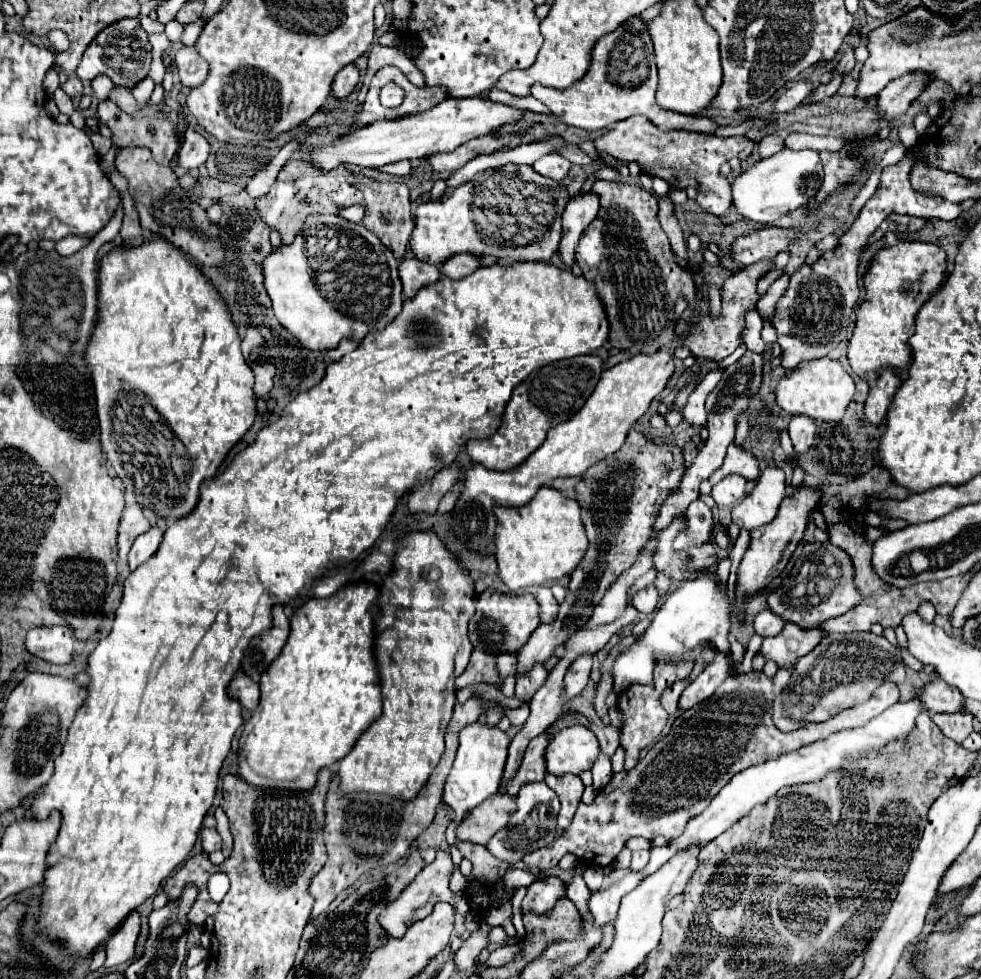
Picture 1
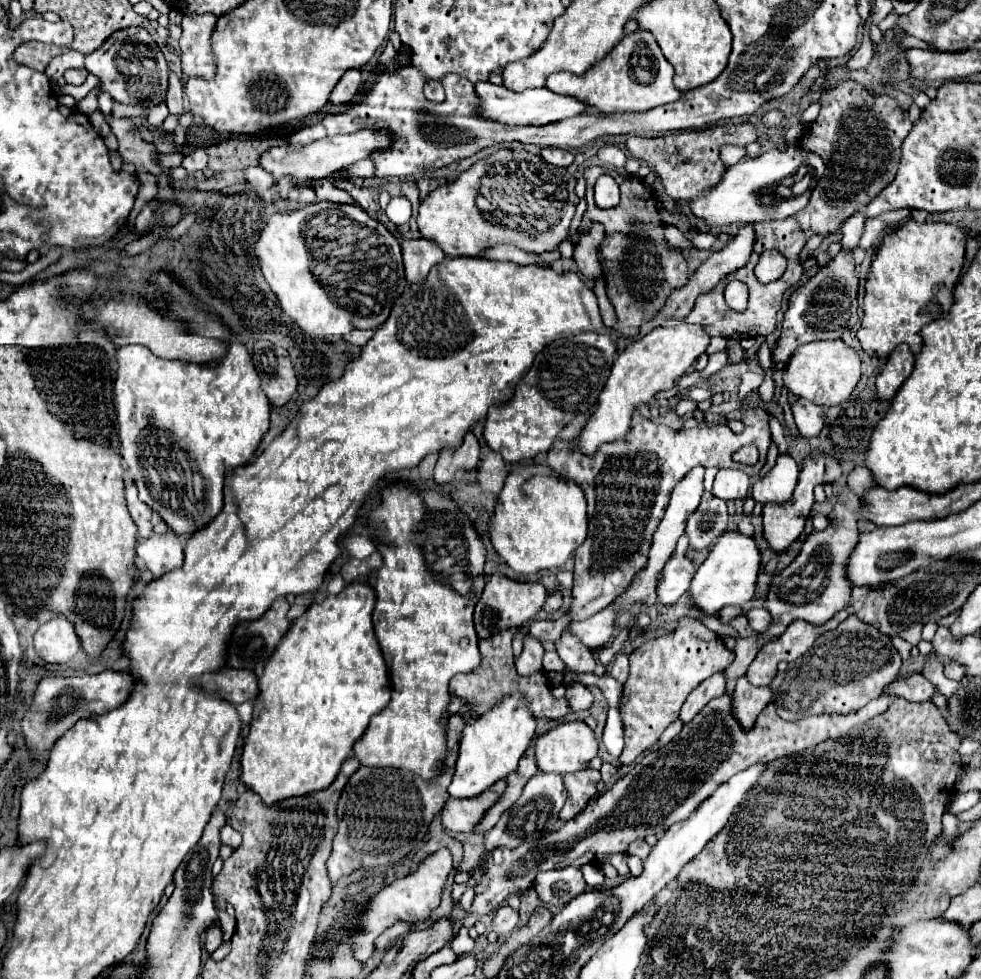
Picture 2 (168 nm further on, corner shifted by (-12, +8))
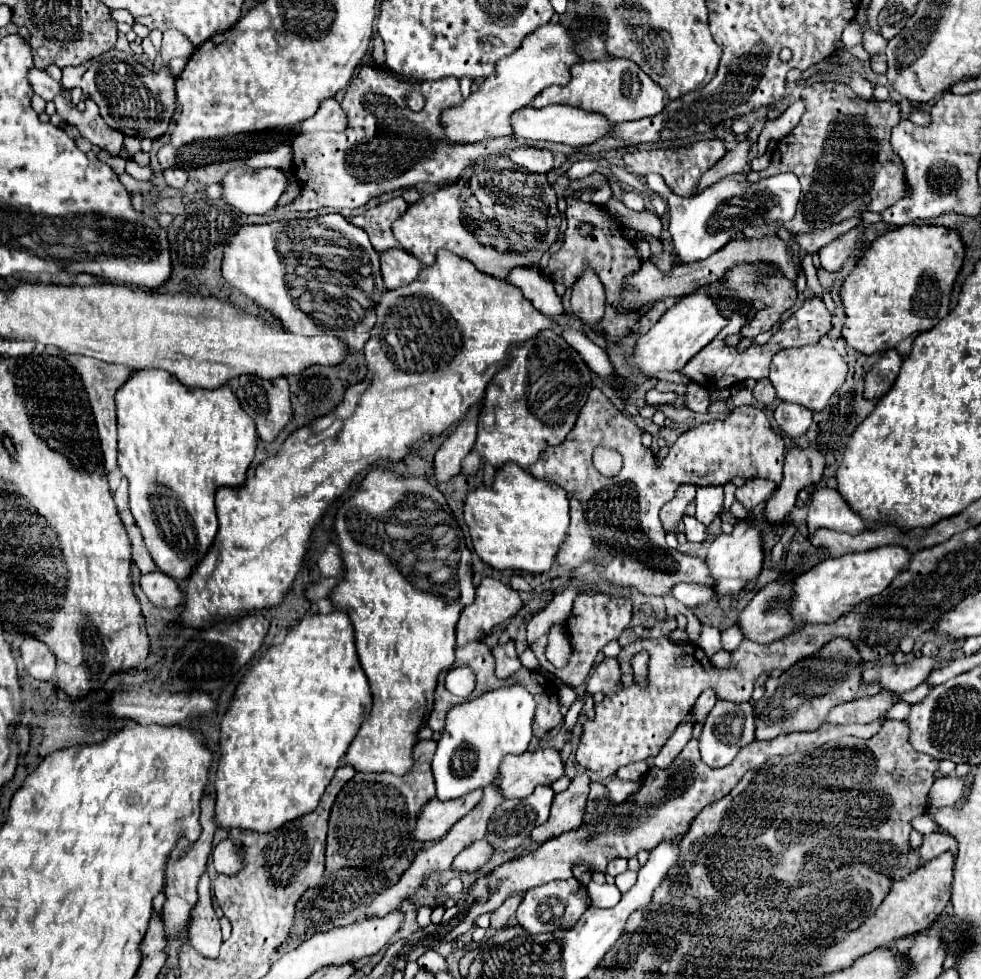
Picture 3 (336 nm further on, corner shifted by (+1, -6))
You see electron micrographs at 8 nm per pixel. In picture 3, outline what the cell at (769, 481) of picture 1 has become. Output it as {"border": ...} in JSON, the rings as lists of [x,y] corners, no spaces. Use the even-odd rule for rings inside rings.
{"border":[[[747,480],[743,486],[737,488],[735,492],[735,498],[747,508],[747,510],[753,510],[759,502],[765,502],[771,498],[771,494],[775,492],[777,484],[771,482],[771,480]]]}

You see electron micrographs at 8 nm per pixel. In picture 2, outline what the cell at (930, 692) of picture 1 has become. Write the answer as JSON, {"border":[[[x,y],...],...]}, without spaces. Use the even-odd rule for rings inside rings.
{"border":[[[920,672],[910,674],[906,680],[904,678],[894,680],[884,692],[890,692],[894,696],[902,696],[910,702],[928,702],[938,694],[938,690]]]}

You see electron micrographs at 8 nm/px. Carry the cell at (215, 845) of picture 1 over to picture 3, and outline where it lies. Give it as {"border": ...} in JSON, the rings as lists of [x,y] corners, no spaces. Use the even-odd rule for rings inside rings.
{"border":[[[231,838],[219,842],[213,850],[213,864],[215,864],[215,870],[219,874],[225,874],[225,876],[237,874],[243,866],[241,846],[235,844]]]}

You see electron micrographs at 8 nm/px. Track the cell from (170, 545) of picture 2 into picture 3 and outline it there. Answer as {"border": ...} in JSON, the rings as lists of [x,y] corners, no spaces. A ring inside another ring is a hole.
{"border":[[[155,570],[151,574],[141,576],[141,588],[145,596],[159,608],[177,608],[181,604],[181,592],[173,578]]]}

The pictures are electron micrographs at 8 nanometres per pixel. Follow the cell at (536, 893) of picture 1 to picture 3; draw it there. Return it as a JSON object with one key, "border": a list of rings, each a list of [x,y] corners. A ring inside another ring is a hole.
{"border":[[[569,878],[569,880],[555,880],[553,884],[545,884],[529,890],[521,906],[517,908],[515,916],[517,916],[517,922],[529,934],[545,934],[557,928],[573,928],[573,924],[577,924],[577,920],[583,916],[583,912],[589,906],[591,906],[591,900],[589,900],[587,888],[579,884],[575,878]]]}

